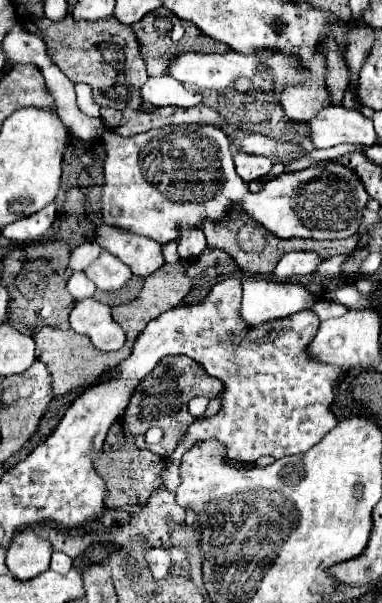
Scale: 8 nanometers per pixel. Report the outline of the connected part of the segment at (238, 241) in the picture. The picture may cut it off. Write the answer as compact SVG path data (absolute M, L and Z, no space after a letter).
M231 214L225 222L219 224L207 224L203 226L203 232L207 236L207 246L209 248L221 248L225 250L243 272L247 274L271 274L277 266L277 262L281 260L283 254L293 252L293 250L313 250L315 254L319 254L321 258L329 258L335 254L347 254L357 246L357 234L347 238L347 240L331 240L331 242L319 242L319 240L303 240L303 238L289 238L289 240L281 240L277 236L273 236L271 232L267 232L261 224L257 224L253 218L249 218L247 214Z

